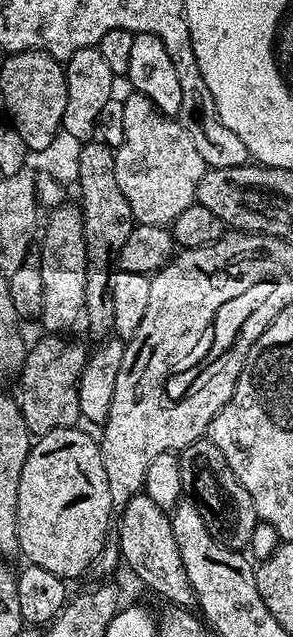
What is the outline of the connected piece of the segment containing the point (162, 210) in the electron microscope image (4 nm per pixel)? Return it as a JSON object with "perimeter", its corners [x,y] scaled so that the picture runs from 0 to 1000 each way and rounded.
{"perimeter":[[[461,146],[427,148],[420,159],[416,228],[389,232],[403,297],[416,297],[416,309],[444,316],[444,334],[468,352],[539,356],[584,353],[608,334],[621,334],[621,328],[669,317],[676,284],[689,284],[703,257],[676,242],[662,221],[648,221],[648,209],[635,209],[635,203],[621,203],[614,192],[590,182],[553,179],[512,157]]]}

